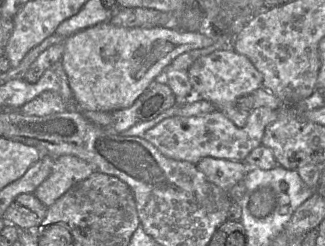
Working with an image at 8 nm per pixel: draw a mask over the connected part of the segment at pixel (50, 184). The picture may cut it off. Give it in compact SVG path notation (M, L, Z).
M76 156L57 157L50 175L33 194L48 208L67 190L88 178L94 171L94 167L90 163Z

